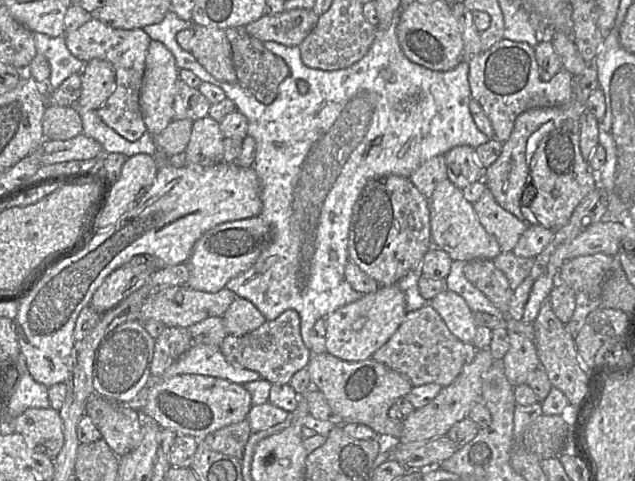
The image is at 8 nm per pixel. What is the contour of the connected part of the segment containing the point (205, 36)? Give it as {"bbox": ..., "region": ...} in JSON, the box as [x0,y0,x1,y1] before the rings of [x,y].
{"bbox":[190,25,238,82],"region":[[[193,25],[190,52],[217,80],[238,82],[232,58],[232,47],[226,31],[216,27]]]}

